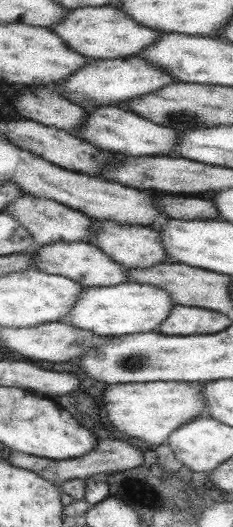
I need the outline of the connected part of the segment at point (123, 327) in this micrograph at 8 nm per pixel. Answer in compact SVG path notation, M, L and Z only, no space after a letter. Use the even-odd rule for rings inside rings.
M129 281L113 287L90 287L84 289L80 300L68 315L68 322L105 339L151 333L169 319L177 305L166 289L156 285Z

